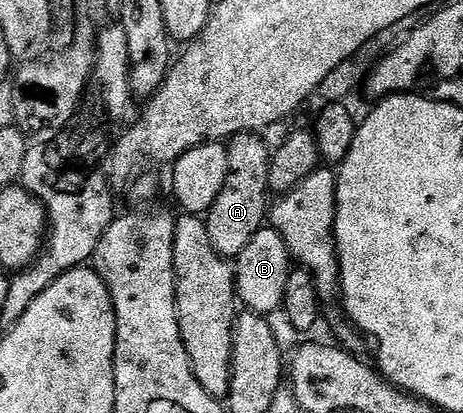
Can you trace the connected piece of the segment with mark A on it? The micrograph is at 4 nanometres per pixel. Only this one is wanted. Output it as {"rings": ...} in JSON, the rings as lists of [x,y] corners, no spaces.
{"rings":[[[257,133],[234,135],[227,143],[227,181],[215,197],[215,205],[207,213],[205,224],[211,233],[211,245],[226,257],[235,257],[247,249],[247,241],[255,237],[260,227],[266,226],[267,212],[271,207],[269,190],[269,157],[271,147]]]}

